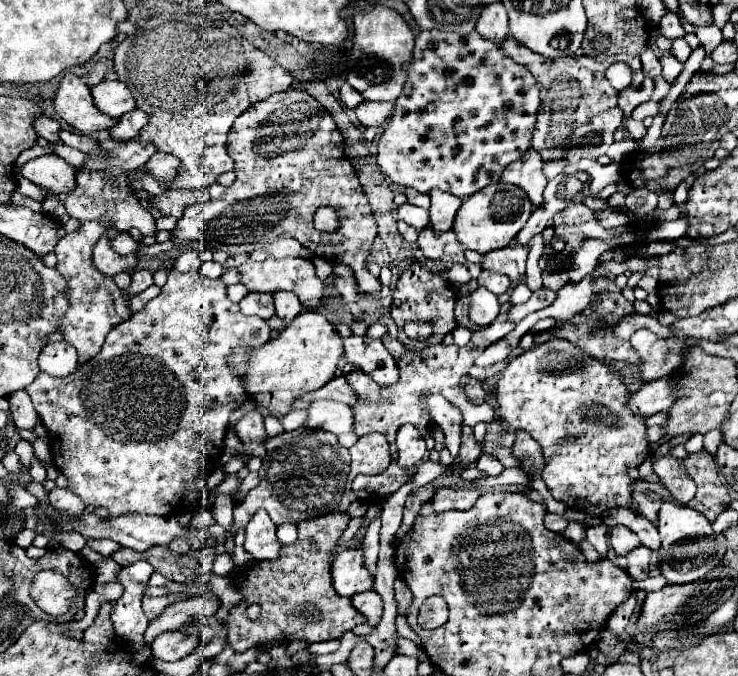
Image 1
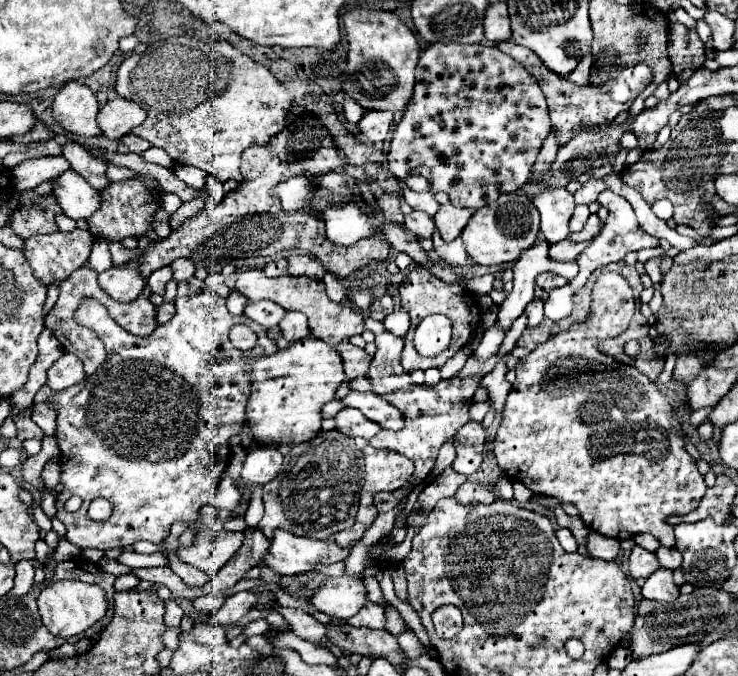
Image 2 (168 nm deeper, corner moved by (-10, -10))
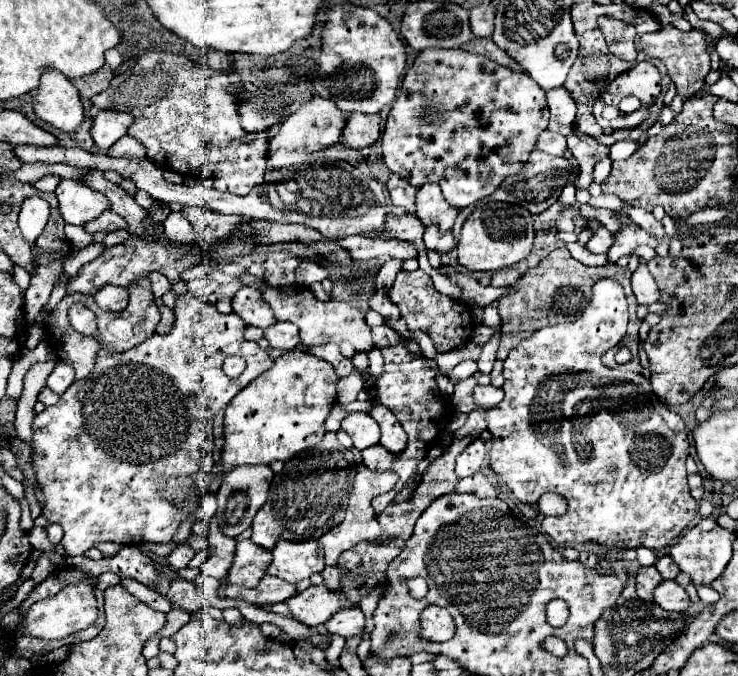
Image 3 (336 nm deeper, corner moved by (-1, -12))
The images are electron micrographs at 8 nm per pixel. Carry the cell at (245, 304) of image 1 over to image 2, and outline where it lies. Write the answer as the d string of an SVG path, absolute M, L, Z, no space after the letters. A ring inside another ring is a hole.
M258 300L258 302L248 302L244 308L244 314L248 318L252 318L254 322L262 324L264 328L272 328L276 324L280 324L280 320L284 318L286 310L282 310L280 306L276 306L270 300Z

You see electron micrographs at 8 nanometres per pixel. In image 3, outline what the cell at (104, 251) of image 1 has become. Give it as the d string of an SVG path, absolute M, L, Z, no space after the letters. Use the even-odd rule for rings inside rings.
M105 284L93 294L93 298L95 298L97 306L101 306L107 312L121 312L127 306L129 294L127 294L127 288Z

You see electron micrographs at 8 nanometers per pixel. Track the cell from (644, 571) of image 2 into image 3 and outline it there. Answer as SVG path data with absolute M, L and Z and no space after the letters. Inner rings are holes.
M639 566L637 570L637 578L635 578L635 584L637 584L637 594L641 600L647 600L651 602L653 600L653 584L661 582L661 574L657 572L655 566Z

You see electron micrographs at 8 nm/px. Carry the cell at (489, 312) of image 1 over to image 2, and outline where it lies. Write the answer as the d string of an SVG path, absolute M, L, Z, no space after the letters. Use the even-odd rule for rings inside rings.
M496 324L490 326L490 328L486 330L480 346L474 350L474 358L476 358L476 360L488 360L488 358L492 358L492 356L498 352L502 340L504 340L504 332L502 332Z

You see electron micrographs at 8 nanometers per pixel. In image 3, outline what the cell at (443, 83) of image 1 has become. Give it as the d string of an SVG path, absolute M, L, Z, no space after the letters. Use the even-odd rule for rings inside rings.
M425 48L417 54L401 82L401 94L395 100L381 138L383 162L401 180L421 188L425 182L439 184L445 200L463 210L481 198L491 196L505 178L521 172L529 154L535 150L539 134L547 128L549 108L545 90L523 74L495 64L485 56L461 48Z

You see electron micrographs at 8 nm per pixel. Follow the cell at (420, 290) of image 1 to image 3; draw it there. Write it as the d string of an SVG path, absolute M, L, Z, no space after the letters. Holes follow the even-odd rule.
M419 268L412 272L399 272L393 288L389 290L391 302L395 302L401 310L401 316L407 324L407 330L425 330L429 332L431 340L435 342L437 352L449 352L461 344L465 344L471 338L471 332L475 328L473 310L465 302L453 300L445 294L438 292L431 282L431 278Z

